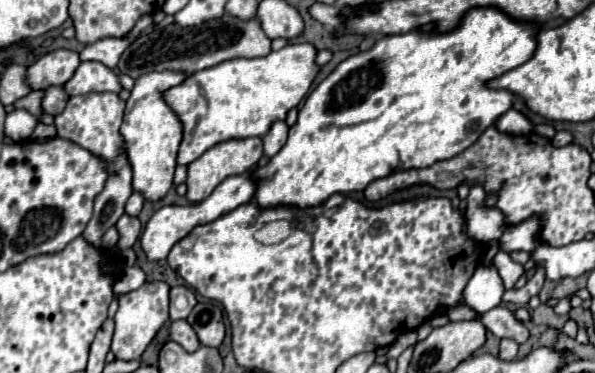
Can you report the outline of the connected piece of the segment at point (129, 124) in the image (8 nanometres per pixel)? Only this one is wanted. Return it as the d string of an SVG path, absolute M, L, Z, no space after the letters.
M154 71L142 75L134 89L130 99L126 101L124 111L124 123L120 127L120 133L126 141L126 153L128 161L132 165L134 191L142 193L146 201L158 201L162 199L168 189L172 187L174 169L176 169L176 155L178 147L182 143L182 121L178 115L168 107L164 101L164 93L172 87L182 85L190 75L184 71Z

